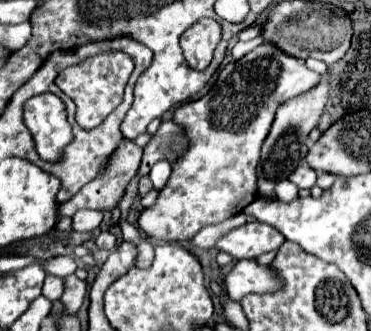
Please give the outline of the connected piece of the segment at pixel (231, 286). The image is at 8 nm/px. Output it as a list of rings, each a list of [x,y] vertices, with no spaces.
[[[237,261],[225,277],[225,287],[231,299],[241,301],[245,293],[265,293],[279,289],[279,279],[269,267],[261,267],[255,261]]]

